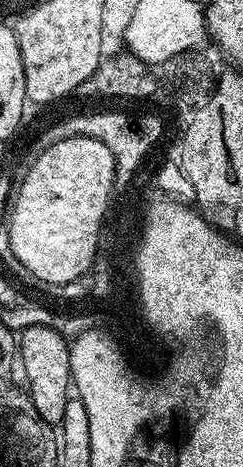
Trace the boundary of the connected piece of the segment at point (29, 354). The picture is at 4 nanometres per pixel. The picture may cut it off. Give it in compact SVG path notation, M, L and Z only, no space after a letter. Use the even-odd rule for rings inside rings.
M30 326L20 332L18 340L19 361L23 363L29 381L27 390L40 417L52 427L58 426L69 410L72 375L70 373L70 344L66 336L54 326Z

